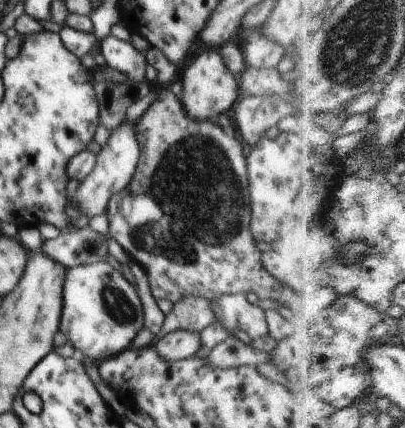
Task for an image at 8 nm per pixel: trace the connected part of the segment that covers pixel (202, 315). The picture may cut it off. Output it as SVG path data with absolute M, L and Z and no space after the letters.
M189 295L174 303L172 310L165 315L161 332L155 336L155 340L171 331L185 329L185 331L200 332L216 321L211 311L211 300L201 295Z

